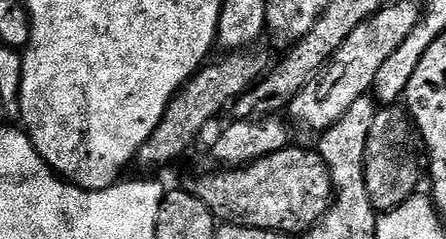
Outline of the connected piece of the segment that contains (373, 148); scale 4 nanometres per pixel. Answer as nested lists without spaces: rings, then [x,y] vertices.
[[[403,106],[380,107],[374,117],[374,125],[366,141],[364,154],[364,176],[366,193],[372,207],[378,213],[387,213],[398,209],[406,200],[417,194],[420,183],[420,163],[416,160],[416,151],[412,148],[414,124]]]

